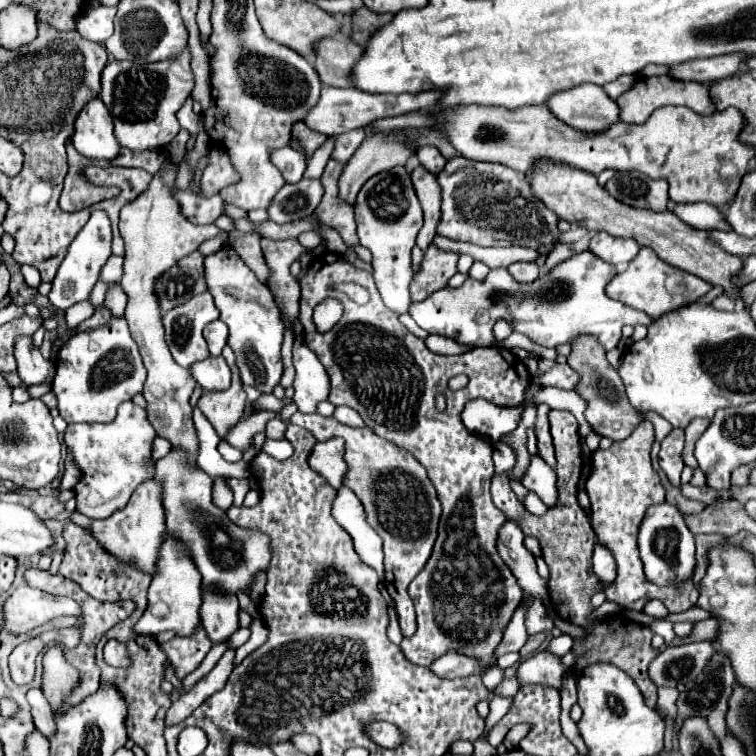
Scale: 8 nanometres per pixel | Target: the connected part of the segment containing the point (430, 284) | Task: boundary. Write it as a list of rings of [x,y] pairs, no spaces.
[[[433,243],[423,255],[421,271],[411,281],[411,299],[423,301],[433,291],[447,287],[447,281],[457,273],[457,253],[437,249]]]

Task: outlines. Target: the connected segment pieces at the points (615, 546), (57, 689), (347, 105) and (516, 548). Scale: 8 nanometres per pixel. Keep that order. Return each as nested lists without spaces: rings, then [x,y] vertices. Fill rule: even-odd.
[[[643,421],[627,439],[615,441],[605,451],[597,449],[593,453],[593,467],[585,489],[591,499],[591,525],[597,533],[597,541],[613,553],[613,559],[617,563],[617,579],[605,589],[607,599],[617,601],[627,609],[641,611],[645,601],[657,597],[665,603],[665,607],[671,613],[681,613],[693,607],[695,599],[699,597],[693,581],[687,583],[687,587],[683,587],[685,591],[671,591],[671,587],[653,587],[643,575],[643,565],[637,551],[638,530],[645,517],[647,505],[663,503],[665,499],[665,489],[659,483],[659,475],[651,467],[649,453],[653,441],[653,425],[649,421]]]
[[[51,647],[43,657],[43,693],[49,699],[53,711],[59,709],[61,697],[77,685],[77,671],[63,659],[61,647]]]
[[[323,87],[319,103],[309,109],[309,113],[303,117],[303,123],[307,123],[307,127],[311,127],[313,131],[325,135],[341,135],[345,131],[365,127],[383,117],[395,117],[417,109],[431,109],[431,99],[435,99],[435,95],[371,95],[353,87]]]
[[[507,519],[503,523],[503,527],[499,529],[497,551],[499,551],[501,559],[505,561],[505,565],[519,579],[519,585],[523,587],[523,591],[541,597],[543,603],[549,603],[547,585],[545,585],[547,581],[537,575],[535,557],[531,551],[527,551],[527,547],[523,545],[523,539],[525,539],[525,535],[523,535],[519,523],[513,519]]]

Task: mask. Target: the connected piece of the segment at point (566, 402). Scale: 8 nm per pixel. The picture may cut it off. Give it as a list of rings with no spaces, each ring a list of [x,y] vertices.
[[[545,387],[539,389],[539,393],[535,395],[535,403],[547,403],[551,409],[567,409],[575,415],[577,423],[579,423],[579,435],[581,439],[585,439],[591,433],[591,425],[585,421],[583,411],[585,411],[585,399],[579,397],[575,391],[563,391],[563,389],[555,389],[555,387]]]

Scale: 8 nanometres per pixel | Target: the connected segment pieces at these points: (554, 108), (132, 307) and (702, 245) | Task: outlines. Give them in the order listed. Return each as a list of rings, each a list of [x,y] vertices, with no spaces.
[[[591,83],[551,95],[549,109],[555,117],[581,131],[603,131],[619,121],[617,103],[605,95],[603,87]]]
[[[155,173],[147,191],[143,191],[135,201],[131,201],[121,209],[119,231],[125,241],[125,263],[119,285],[123,287],[129,299],[125,309],[125,319],[129,323],[131,337],[139,345],[139,353],[147,369],[147,381],[143,385],[143,397],[147,401],[145,407],[147,417],[155,427],[157,435],[171,443],[171,449],[179,447],[179,451],[187,453],[189,461],[195,461],[199,451],[199,439],[191,419],[191,405],[189,405],[189,397],[195,389],[195,379],[191,379],[191,373],[179,367],[169,353],[169,347],[165,343],[161,307],[155,295],[155,283],[165,271],[177,265],[183,257],[197,251],[205,239],[215,237],[217,229],[215,225],[197,227],[189,223],[183,217],[181,207],[173,197],[173,191],[175,187],[165,185],[161,175]]]
[[[539,161],[535,163],[535,171],[531,173],[531,177],[527,179],[535,187],[535,195],[539,195],[539,199],[543,199],[543,203],[547,203],[547,207],[559,215],[559,219],[577,223],[581,227],[587,227],[589,231],[607,231],[613,237],[635,239],[641,247],[651,247],[665,263],[697,275],[711,285],[719,285],[725,289],[725,295],[741,299],[741,287],[733,283],[733,277],[737,277],[743,269],[743,257],[723,251],[719,243],[711,241],[707,231],[685,225],[683,221],[675,219],[671,211],[655,213],[627,207],[625,203],[619,203],[615,197],[611,197],[609,191],[597,183],[595,175],[587,175],[571,167],[559,167],[557,163]]]

